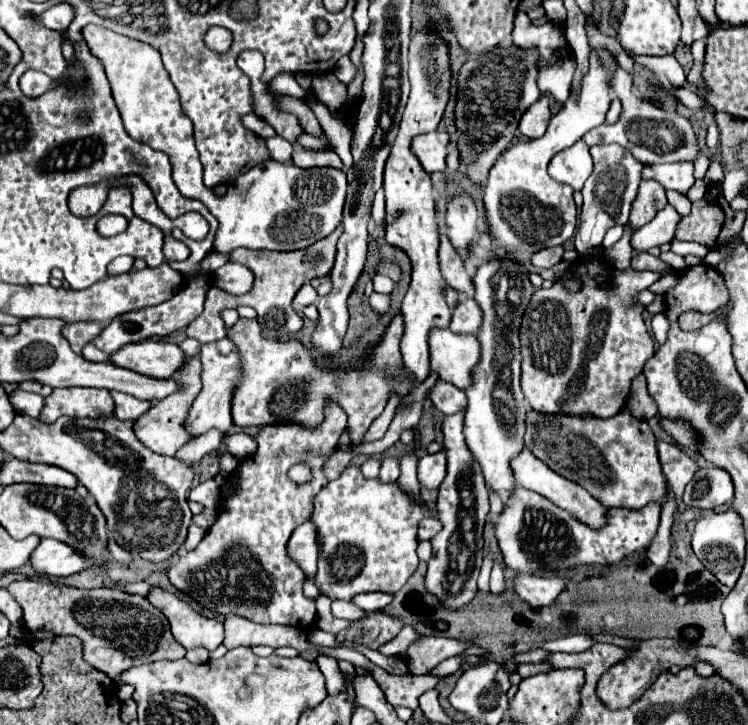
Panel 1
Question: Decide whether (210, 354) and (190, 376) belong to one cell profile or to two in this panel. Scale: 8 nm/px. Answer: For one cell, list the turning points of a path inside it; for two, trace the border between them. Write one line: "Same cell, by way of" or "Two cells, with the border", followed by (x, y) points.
Two cells, with the border (193, 437), (189, 430), (186, 430), (186, 422), (191, 405), (202, 389), (202, 363), (199, 356)

